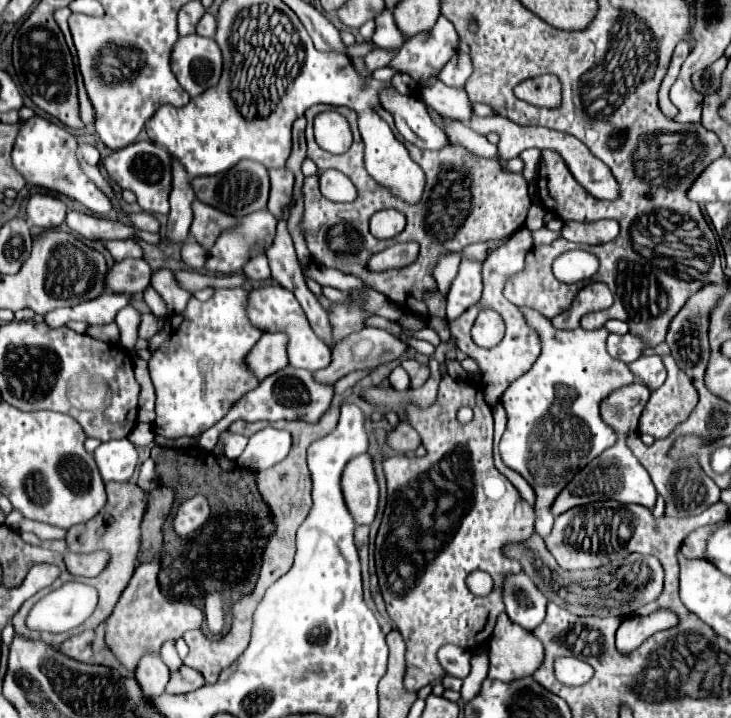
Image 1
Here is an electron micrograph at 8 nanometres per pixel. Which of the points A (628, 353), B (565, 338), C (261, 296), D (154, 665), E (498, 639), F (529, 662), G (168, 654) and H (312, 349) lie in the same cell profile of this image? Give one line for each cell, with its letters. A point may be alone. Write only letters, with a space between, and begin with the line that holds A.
A
B
C H
D
E F
G

